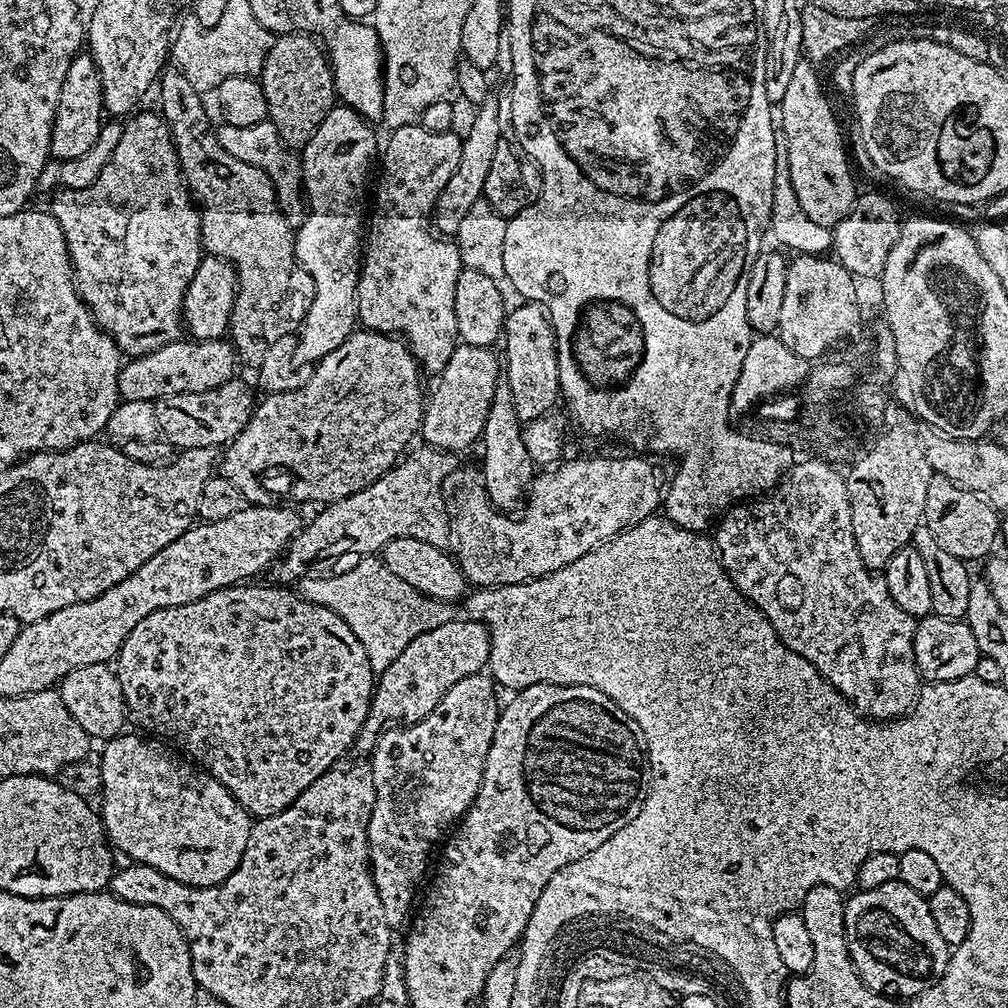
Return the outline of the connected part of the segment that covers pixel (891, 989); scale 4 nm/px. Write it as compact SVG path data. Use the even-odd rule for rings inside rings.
M901 880L886 882L886 886L878 886L865 892L856 890L852 894L846 900L849 909L872 908L872 912L848 910L844 913L846 946L852 965L857 972L868 968L868 972L876 976L876 980L872 980L872 984L876 984L876 992L893 998L915 997L921 985L933 975L932 960L928 957L927 950L900 925L899 912L900 908L916 908L919 904L921 907L921 896L910 890L910 886L906 886Z

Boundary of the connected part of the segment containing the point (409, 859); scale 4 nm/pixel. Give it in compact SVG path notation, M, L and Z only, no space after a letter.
M477 674L462 678L462 682L454 682L454 686L450 686L442 702L438 702L438 706L434 706L426 718L417 724L392 726L381 732L370 753L370 767L376 787L376 805L368 827L370 863L378 896L382 898L382 908L388 924L394 930L399 929L399 924L404 919L405 923L413 911L416 883L428 868L432 847L436 843L437 847L445 833L467 814L468 807L478 794L486 754L490 754L490 742L494 742L494 730L502 711L501 701L496 701L496 692L498 688L491 675Z

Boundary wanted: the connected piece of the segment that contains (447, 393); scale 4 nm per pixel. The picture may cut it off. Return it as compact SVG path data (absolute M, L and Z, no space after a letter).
M461 343L454 350L450 362L438 374L436 389L431 389L424 405L424 420L419 435L430 448L460 454L463 448L479 441L484 435L486 414L490 414L490 402L494 402L496 384L502 379L502 364L492 348L479 348Z

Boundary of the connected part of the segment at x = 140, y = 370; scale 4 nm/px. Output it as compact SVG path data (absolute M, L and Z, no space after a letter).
M183 339L172 340L165 348L156 348L145 356L136 356L129 364L127 361L118 378L119 399L160 402L169 396L217 388L222 386L222 382L233 379L235 372L232 371L238 365L238 357L227 339L195 342Z

